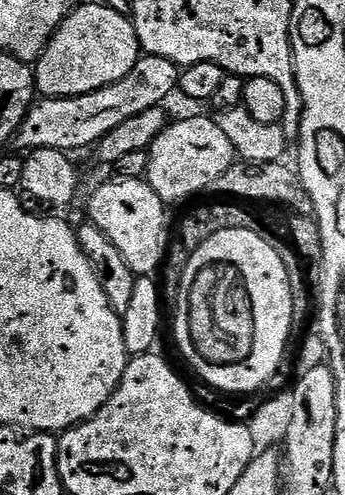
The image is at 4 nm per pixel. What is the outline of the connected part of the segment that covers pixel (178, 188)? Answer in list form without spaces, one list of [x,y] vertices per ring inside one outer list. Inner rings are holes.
[[[182,118],[179,122],[171,121],[156,136],[148,151],[148,168],[145,181],[167,204],[182,202],[201,190],[209,191],[214,182],[224,171],[233,166],[236,155],[228,136],[211,118]]]

